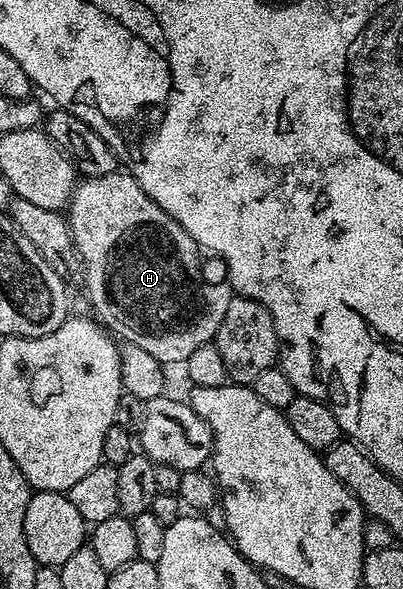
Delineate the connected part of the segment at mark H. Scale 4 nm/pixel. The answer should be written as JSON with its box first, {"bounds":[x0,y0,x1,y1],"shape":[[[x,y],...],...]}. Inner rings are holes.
{"bounds":[68,170,232,366],"shape":[[[119,170],[112,174],[104,174],[103,176],[87,176],[75,187],[73,194],[70,196],[68,205],[68,219],[70,229],[72,230],[72,238],[78,247],[78,258],[80,261],[80,272],[84,277],[86,275],[86,288],[90,291],[90,300],[94,303],[94,308],[98,311],[97,319],[115,337],[121,338],[127,344],[135,344],[140,346],[140,350],[148,350],[148,354],[152,354],[152,358],[156,358],[163,366],[171,366],[170,364],[185,365],[188,354],[193,354],[205,344],[211,343],[215,334],[220,330],[220,322],[224,322],[224,310],[228,310],[228,302],[232,295],[229,287],[223,288],[206,288],[206,284],[202,281],[202,260],[200,249],[196,241],[187,234],[184,226],[180,226],[169,216],[164,210],[160,210],[160,206],[156,206],[156,202],[152,202],[152,198],[148,198],[148,194],[144,194],[144,190],[133,176],[125,170]]]}

